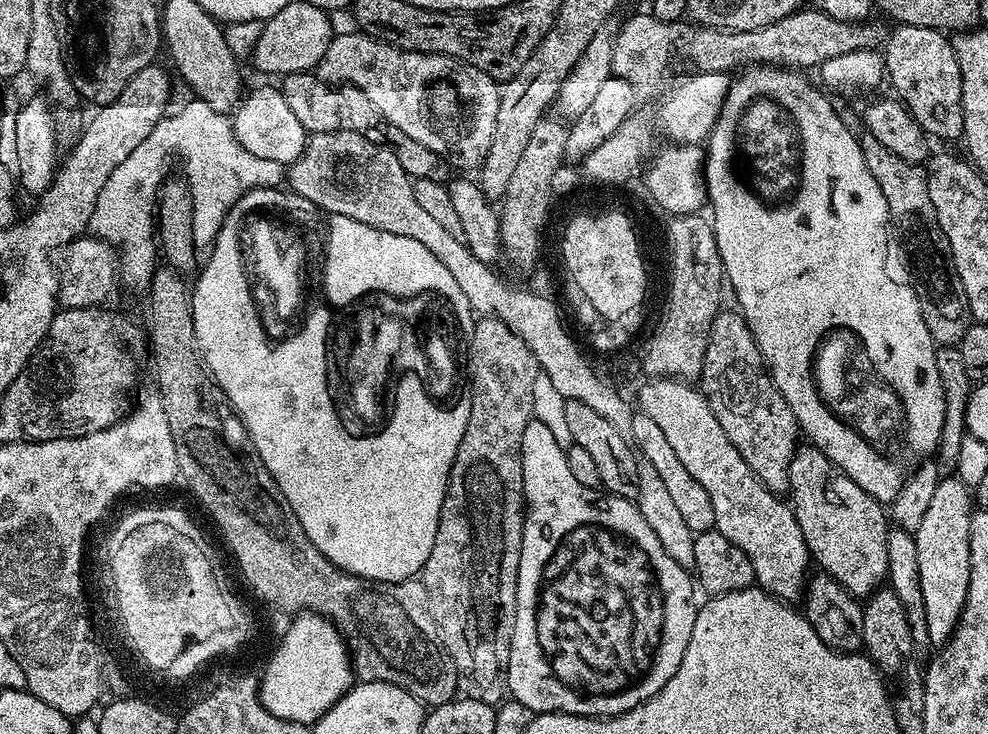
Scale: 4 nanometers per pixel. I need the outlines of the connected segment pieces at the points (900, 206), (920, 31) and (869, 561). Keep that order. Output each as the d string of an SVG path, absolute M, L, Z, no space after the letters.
M864 132L859 142L862 158L866 158L866 166L870 166L870 174L874 174L874 182L878 182L882 198L886 198L891 227L895 235L896 232L900 235L900 244L908 255L908 264L912 267L910 280L920 297L922 322L926 322L926 330L930 330L932 343L936 346L959 345L970 326L970 313L966 294L960 289L960 282L942 243L940 228L936 225L927 171L921 165L906 162L906 158L898 158L898 154L886 150L886 146L882 146L874 134Z
M896 24L882 45L884 71L892 88L929 137L959 141L964 135L962 118L962 70L958 70L952 41L937 28Z
M811 442L801 443L790 462L788 492L792 512L798 518L798 526L802 526L808 555L820 563L821 573L833 576L857 598L871 596L887 581L886 538L890 520L881 501L866 494L854 478L836 468Z

